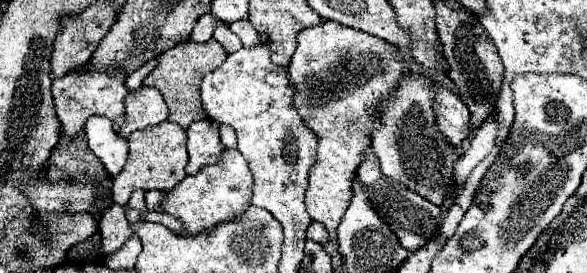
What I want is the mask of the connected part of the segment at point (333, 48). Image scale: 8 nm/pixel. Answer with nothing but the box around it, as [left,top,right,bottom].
[288,20,410,246]

